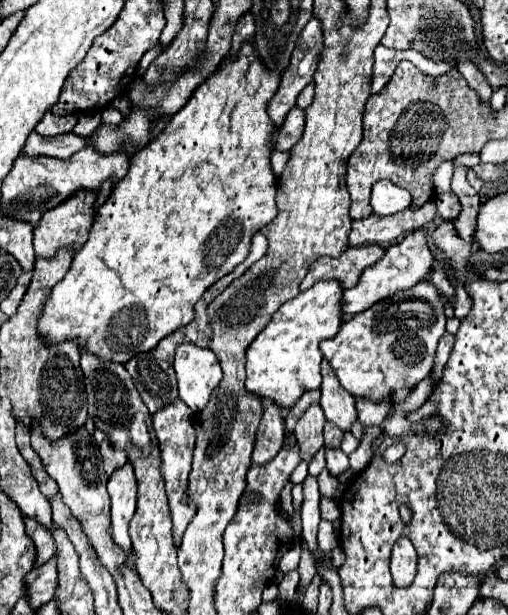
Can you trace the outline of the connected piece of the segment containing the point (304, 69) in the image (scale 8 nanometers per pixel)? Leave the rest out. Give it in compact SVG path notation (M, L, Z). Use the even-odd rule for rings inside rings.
M311 18L309 24L303 28L297 46L291 56L291 64L281 78L281 86L277 94L271 98L267 114L273 118L271 122L279 128L287 116L287 112L295 106L299 92L313 80L313 72L317 70L317 58L323 48L323 32L321 22Z

